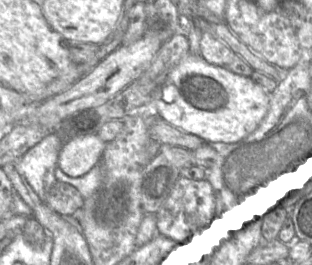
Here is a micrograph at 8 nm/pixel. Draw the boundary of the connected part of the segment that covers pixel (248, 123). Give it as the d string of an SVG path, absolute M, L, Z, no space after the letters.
M189 53L170 71L159 95L154 99L157 117L171 126L201 138L206 144L235 144L248 137L265 117L270 102L262 88L250 78L233 74L226 68L213 66L202 57Z

